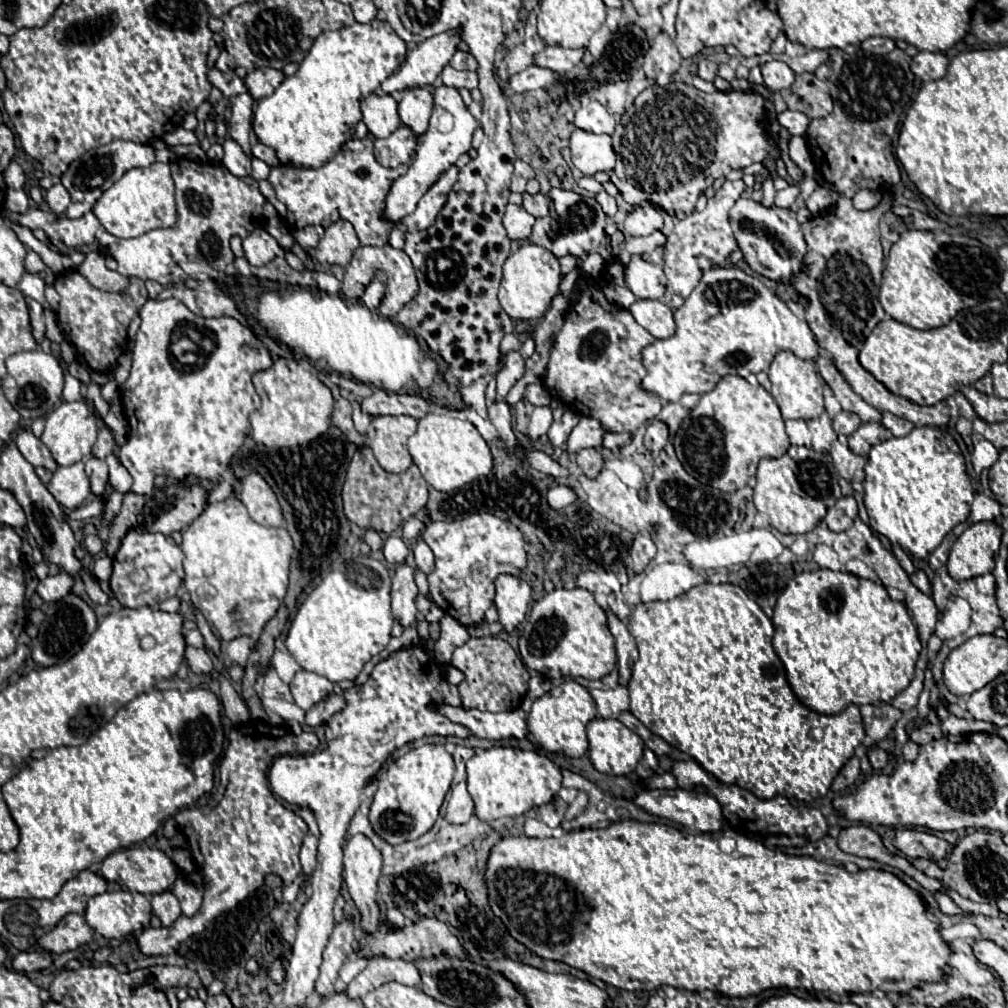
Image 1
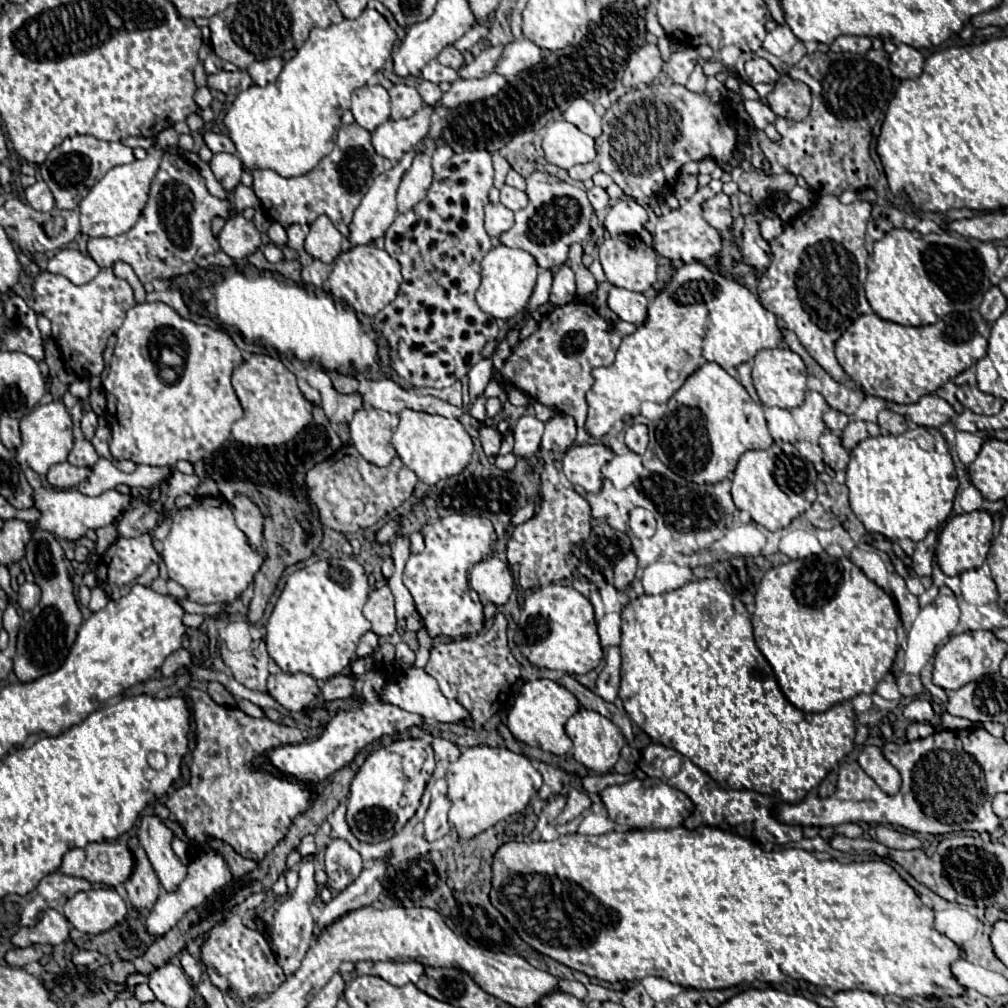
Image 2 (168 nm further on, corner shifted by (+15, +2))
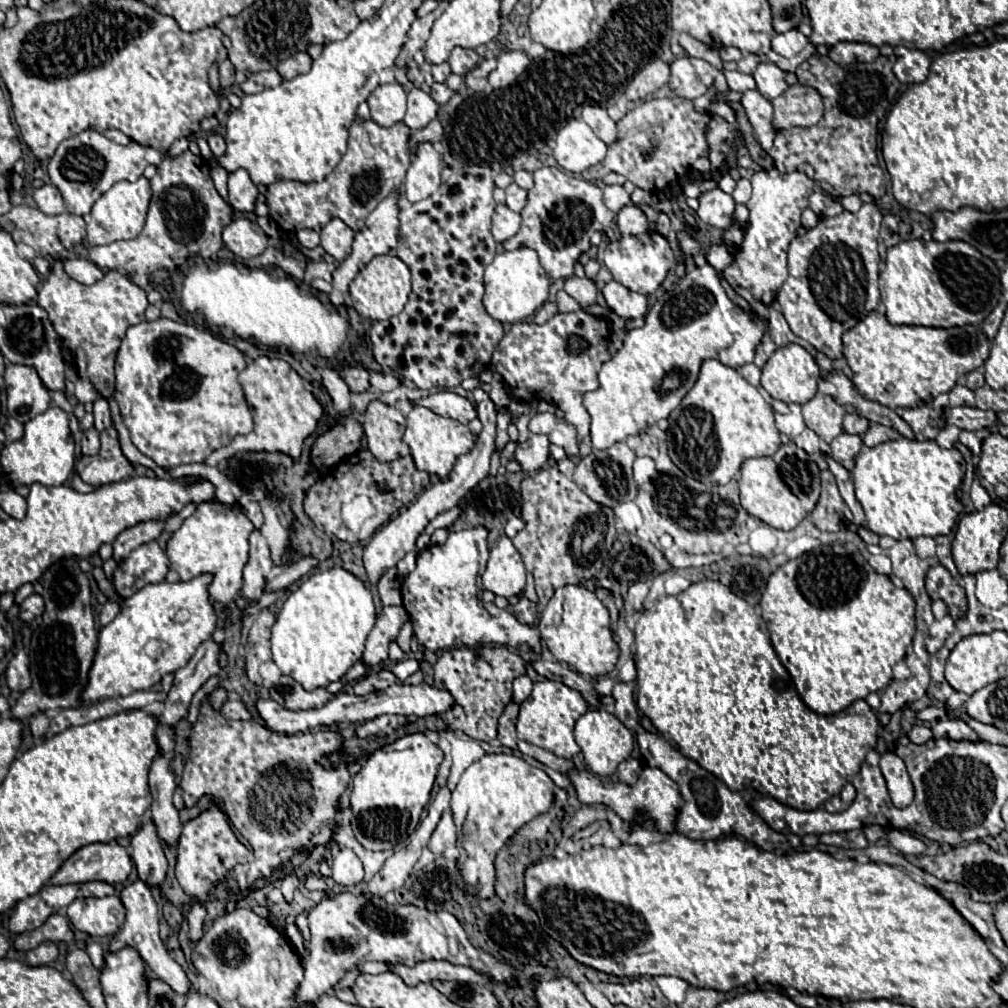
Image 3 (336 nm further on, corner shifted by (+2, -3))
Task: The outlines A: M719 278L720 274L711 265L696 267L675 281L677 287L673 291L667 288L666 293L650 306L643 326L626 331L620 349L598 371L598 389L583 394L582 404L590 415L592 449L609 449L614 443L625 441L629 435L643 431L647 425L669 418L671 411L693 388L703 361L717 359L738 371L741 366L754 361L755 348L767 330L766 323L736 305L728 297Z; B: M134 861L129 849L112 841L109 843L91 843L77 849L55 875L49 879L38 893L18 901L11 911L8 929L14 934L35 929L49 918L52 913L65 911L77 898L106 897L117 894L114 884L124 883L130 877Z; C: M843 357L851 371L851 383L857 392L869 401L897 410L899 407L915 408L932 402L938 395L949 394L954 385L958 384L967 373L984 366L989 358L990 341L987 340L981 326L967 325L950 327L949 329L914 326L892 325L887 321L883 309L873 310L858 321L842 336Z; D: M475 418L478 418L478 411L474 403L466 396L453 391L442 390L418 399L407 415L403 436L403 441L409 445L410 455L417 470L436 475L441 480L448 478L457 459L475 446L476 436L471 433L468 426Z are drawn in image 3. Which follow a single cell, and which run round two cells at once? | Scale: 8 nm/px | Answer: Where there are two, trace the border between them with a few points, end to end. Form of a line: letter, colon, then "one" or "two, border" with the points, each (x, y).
A: one
B: two, border (48, 884), (79, 883), (91, 880), (105, 880), (113, 884)
C: one
D: two, border (416, 403), (426, 406), (442, 416), (449, 416), (467, 424)

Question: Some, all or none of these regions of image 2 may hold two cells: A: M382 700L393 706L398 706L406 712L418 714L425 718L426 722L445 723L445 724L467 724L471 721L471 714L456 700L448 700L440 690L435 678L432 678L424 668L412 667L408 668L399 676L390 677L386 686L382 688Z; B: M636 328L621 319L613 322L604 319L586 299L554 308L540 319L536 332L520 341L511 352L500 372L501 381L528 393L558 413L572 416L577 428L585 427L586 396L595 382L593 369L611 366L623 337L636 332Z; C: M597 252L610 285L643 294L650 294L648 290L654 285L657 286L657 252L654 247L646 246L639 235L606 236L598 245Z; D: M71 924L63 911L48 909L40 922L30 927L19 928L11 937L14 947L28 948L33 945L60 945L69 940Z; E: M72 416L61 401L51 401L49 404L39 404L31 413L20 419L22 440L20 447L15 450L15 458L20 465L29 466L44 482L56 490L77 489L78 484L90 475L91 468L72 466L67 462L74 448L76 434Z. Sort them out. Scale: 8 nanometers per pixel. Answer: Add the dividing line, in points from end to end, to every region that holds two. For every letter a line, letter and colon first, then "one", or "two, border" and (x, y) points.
A: one
B: one
C: one
D: one
E: two, border (66, 461), (55, 463), (44, 474), (44, 477)

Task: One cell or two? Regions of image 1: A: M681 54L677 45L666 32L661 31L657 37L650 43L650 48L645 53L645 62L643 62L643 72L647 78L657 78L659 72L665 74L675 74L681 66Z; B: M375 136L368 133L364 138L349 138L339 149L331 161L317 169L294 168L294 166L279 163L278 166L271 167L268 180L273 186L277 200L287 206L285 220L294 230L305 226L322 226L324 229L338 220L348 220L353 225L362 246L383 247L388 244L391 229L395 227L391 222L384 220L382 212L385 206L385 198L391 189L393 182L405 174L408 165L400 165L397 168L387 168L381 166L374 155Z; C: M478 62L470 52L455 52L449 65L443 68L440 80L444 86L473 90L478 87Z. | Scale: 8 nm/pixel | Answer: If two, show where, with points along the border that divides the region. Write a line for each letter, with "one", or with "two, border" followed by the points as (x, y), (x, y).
A: one
B: one
C: two, border (449, 65), (460, 70), (476, 71)

